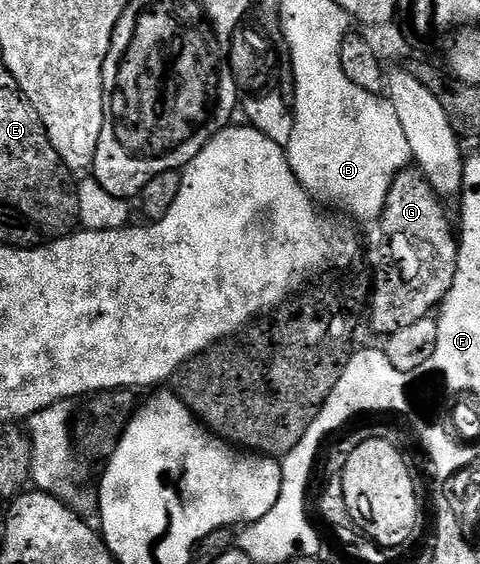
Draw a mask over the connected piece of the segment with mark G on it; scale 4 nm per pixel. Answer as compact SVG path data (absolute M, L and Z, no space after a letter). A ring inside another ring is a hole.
M407 167L390 188L380 218L386 232L386 274L374 293L374 329L381 335L395 333L439 308L456 276L459 234L438 195L417 168Z

